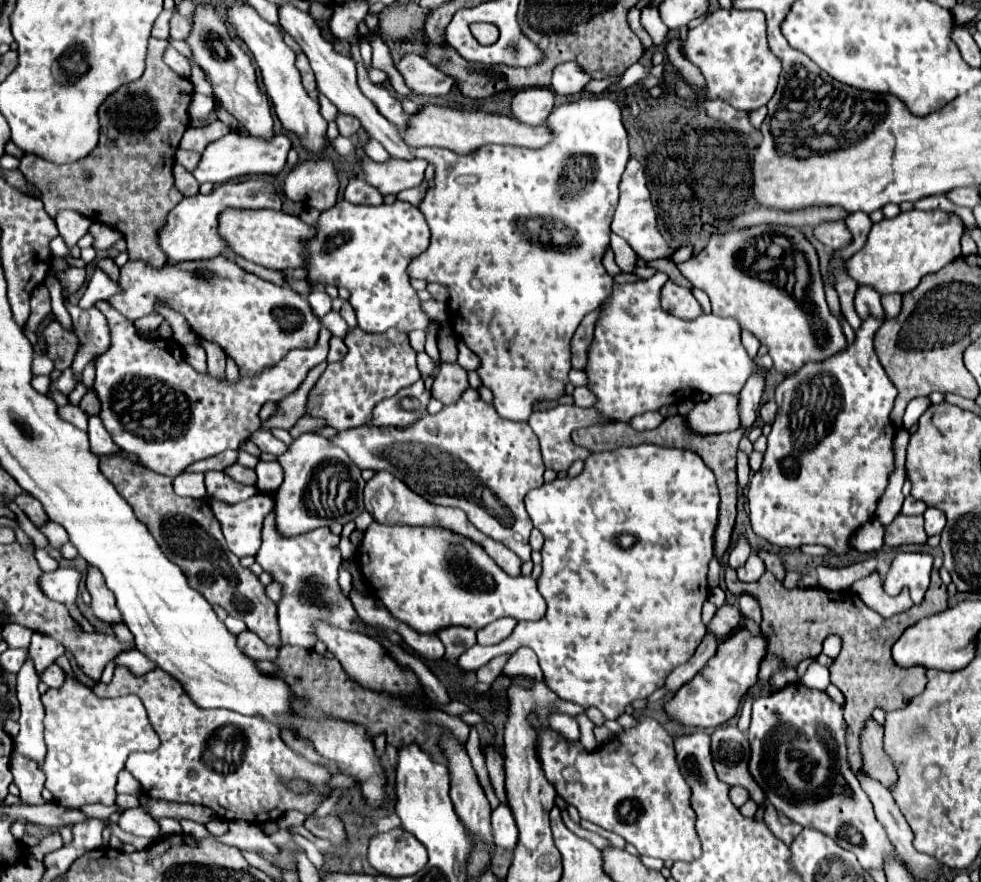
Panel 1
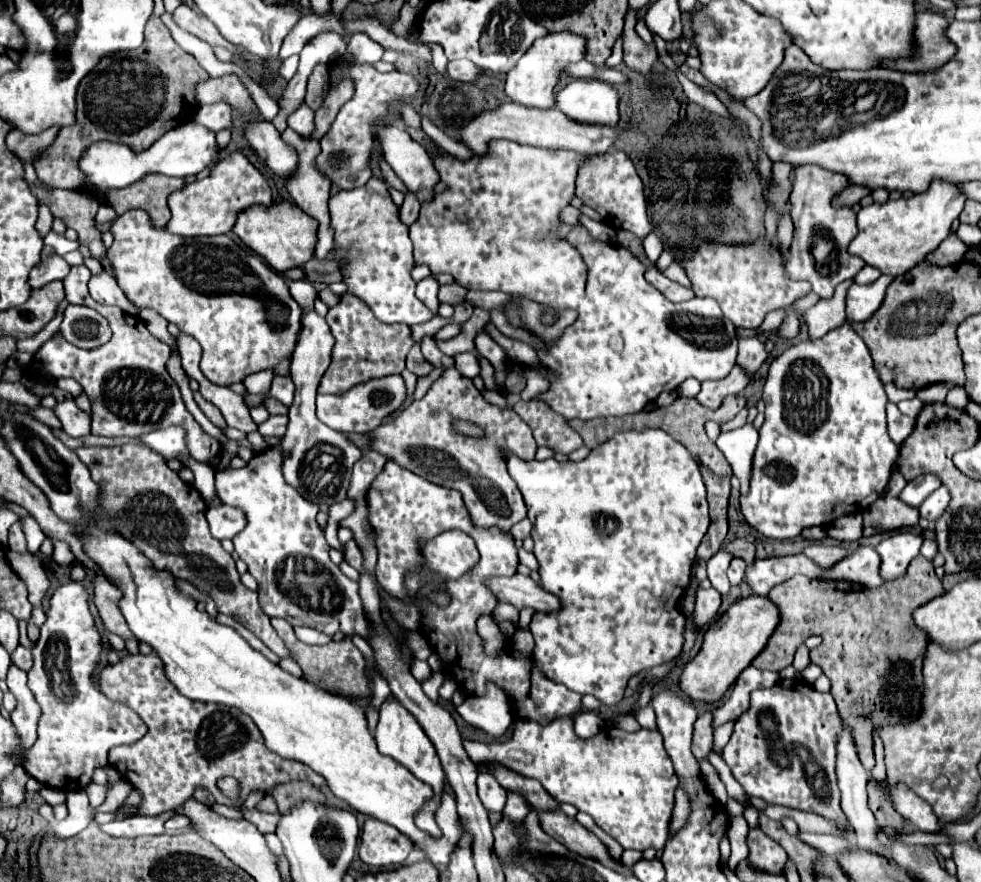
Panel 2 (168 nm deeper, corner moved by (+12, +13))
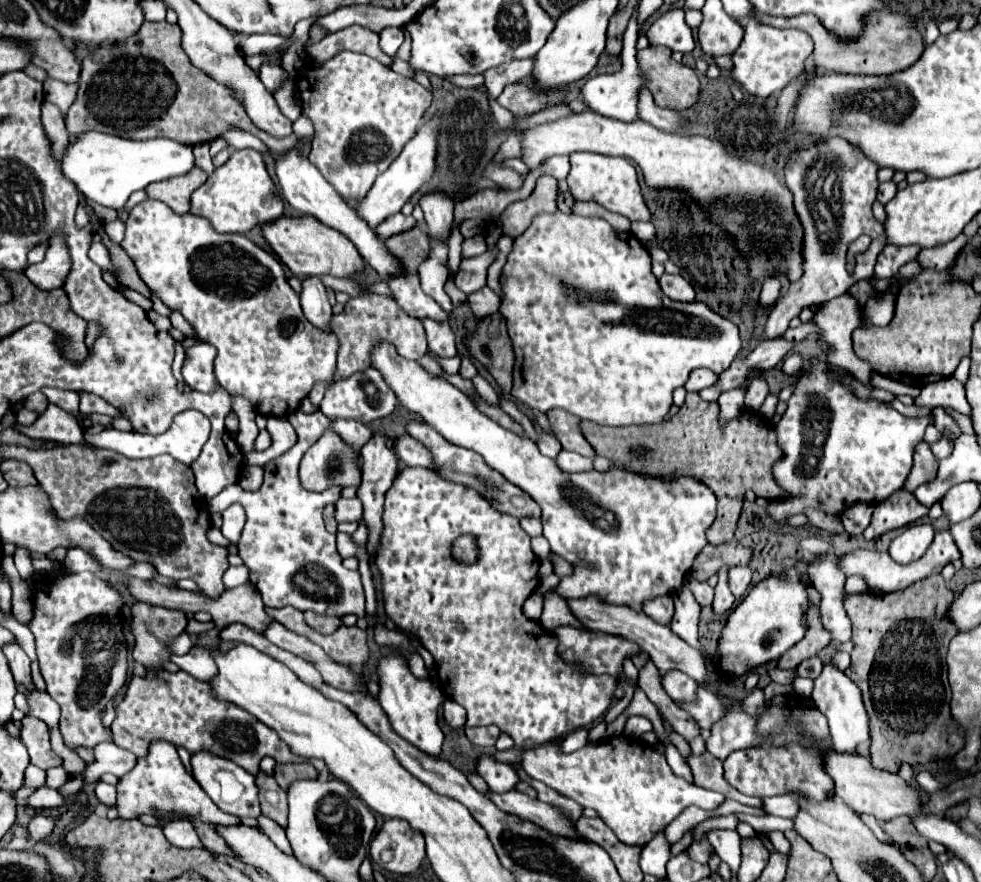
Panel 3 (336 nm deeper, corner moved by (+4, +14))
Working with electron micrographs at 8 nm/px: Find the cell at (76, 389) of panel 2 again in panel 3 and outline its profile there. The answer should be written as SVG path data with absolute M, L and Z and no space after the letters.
M80 392L79 411L84 415L98 413L111 416L112 418L124 417L123 414L112 405L108 404L104 399L93 393Z

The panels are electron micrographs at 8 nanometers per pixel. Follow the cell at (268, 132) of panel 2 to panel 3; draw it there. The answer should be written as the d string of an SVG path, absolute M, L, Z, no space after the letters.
M292 148L288 152L284 152L282 156L278 156L274 160L274 168L276 168L276 176L280 182L280 188L284 192L284 198L300 212L300 214L310 214L316 216L320 222L324 222L326 226L340 230L344 236L348 236L348 240L358 248L360 256L382 276L388 278L392 274L398 274L400 264L398 260L386 250L384 242L380 242L374 234L372 228L368 228L368 224L364 224L364 220L360 216L356 216L356 210L344 202L340 198L340 194L332 188L332 184L328 184L328 180L324 180L324 176L316 170L316 166L304 156L300 154L300 150Z

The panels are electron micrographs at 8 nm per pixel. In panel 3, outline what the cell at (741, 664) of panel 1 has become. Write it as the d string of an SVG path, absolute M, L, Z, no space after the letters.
M772 574L750 590L750 594L730 612L718 642L716 660L724 674L738 678L760 664L778 660L788 648L792 648L792 644L802 640L808 610L804 588L806 584L796 580L796 576Z

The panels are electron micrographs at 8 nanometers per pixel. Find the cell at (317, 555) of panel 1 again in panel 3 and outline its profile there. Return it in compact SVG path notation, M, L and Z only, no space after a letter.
M300 410L288 414L288 422L294 426L298 434L298 442L284 452L282 456L270 460L264 464L264 482L258 490L246 490L240 484L230 484L224 488L218 496L208 501L209 513L223 512L227 506L238 503L246 510L246 526L242 530L242 536L238 540L238 554L244 560L244 564L250 568L250 578L256 590L262 594L262 600L268 608L284 608L284 606L294 606L296 610L312 610L316 614L326 614L326 616L336 616L342 618L346 614L356 614L358 618L366 616L366 600L364 600L364 590L360 582L360 574L354 570L346 570L342 566L342 556L336 550L336 536L326 532L324 522L322 522L322 508L326 504L334 504L340 498L340 488L328 488L326 492L308 492L300 486L298 480L298 464L304 456L304 452L316 442L326 428L332 428L336 434L342 436L344 442L352 444L356 450L360 450L370 438L372 430L370 426L358 422L358 420L328 420L322 412L314 414L304 414Z

